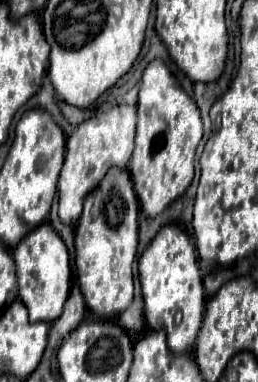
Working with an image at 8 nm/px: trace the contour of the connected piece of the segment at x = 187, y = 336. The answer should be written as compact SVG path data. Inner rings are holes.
M177 224L163 226L139 260L139 280L143 288L145 318L149 328L167 332L167 344L171 352L191 352L203 318L205 292L197 252L189 234L185 234ZM177 310L183 314L179 324L175 324Z

